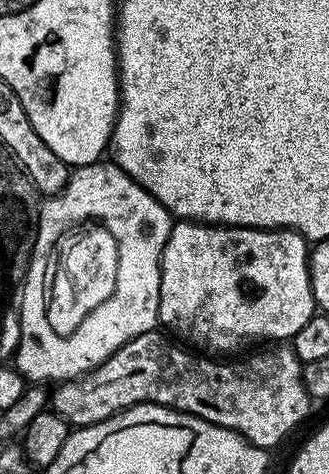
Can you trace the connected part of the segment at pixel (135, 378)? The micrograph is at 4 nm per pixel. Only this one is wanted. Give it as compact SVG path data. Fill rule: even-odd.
M152 331L132 337L130 341L118 346L113 356L95 368L86 370L78 379L68 379L56 384L49 393L50 408L65 418L68 426L82 427L99 425L132 405L165 405L168 409L192 413L194 417L200 417L214 425L234 429L236 433L242 433L248 441L268 451L274 450L273 447L278 441L285 440L287 433L293 432L313 408L312 399L305 391L303 382L304 364L297 359L294 349L290 347L271 347L268 348L271 349L268 353L259 353L240 365L230 365L227 362L230 360L227 359L212 359L207 355L195 358L194 352L188 351L170 336L167 338L162 335L167 336L162 332Z

